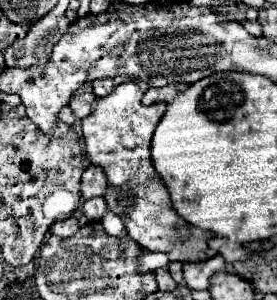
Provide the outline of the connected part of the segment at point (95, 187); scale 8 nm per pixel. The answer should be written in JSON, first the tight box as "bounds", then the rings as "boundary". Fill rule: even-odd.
{"bounds":[82,165,106,199],"boundary":[[[88,165],[82,175],[82,195],[84,199],[98,197],[106,193],[106,177],[104,171],[96,165]]]}

